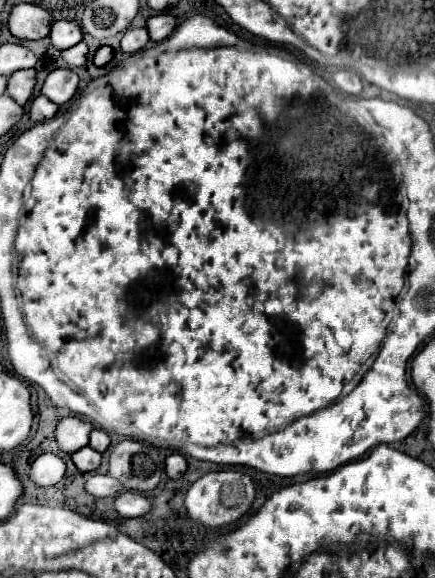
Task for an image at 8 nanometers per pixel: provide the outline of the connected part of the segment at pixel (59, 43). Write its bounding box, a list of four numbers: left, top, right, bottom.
[49,20,83,50]

